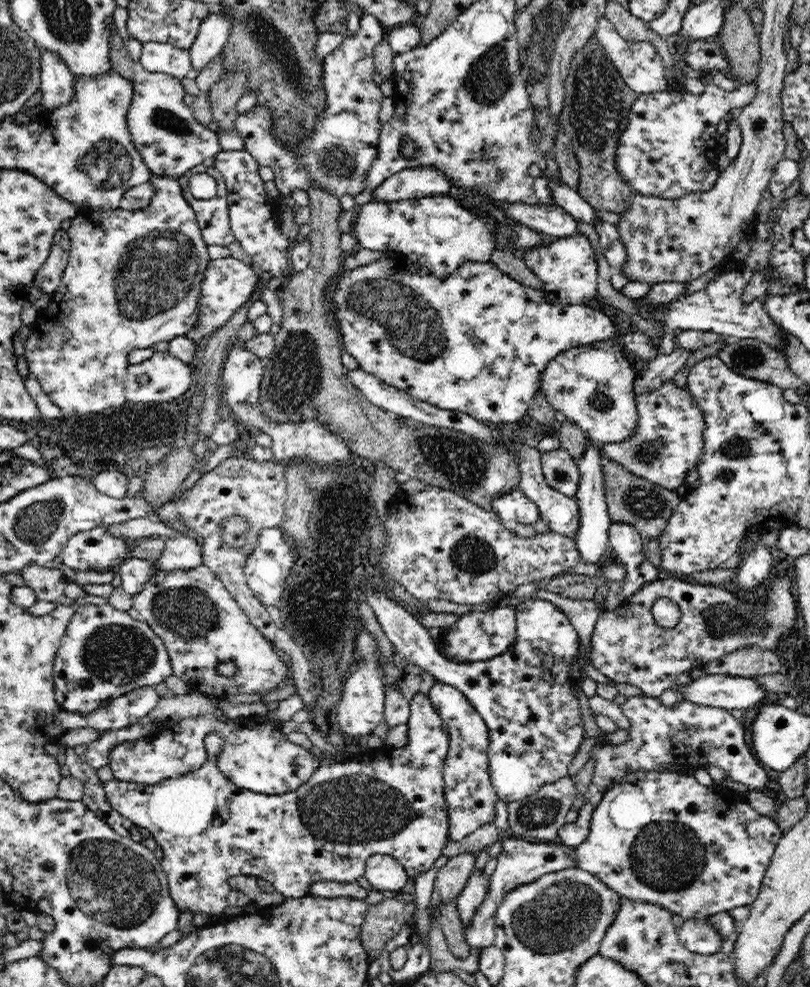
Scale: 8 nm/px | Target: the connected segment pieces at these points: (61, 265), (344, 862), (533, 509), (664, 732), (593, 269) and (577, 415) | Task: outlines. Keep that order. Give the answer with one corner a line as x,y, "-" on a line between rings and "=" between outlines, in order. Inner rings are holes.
58,230
53,236
53,246
46,262
38,269
33,286
43,294
52,295
60,287
70,252
70,237
66,230
=
418,692
409,702
410,716
406,722
409,743
405,747
391,748
387,751
380,748
368,750
360,756
349,757
341,762
322,764
310,780
294,792
282,793
281,795
256,794
256,792
240,788
230,782
217,767
218,754
222,750
222,735
218,735
218,731
212,731
205,736
205,751
209,753
210,760
202,768
198,768
198,771
174,776
153,785
113,779
103,783
107,802
111,808
131,820
136,826
146,828
157,844
160,845
163,852
160,864
169,884
170,896
176,902
180,913
190,911
194,915
206,914
208,917
223,914
225,908
229,906
228,894
232,889
228,884
230,876
246,875
264,879
274,885
274,894
284,895
288,899
309,895
310,886
318,882
353,883
360,876
364,876
367,858
374,856
374,854
393,856
406,869
408,878
414,879
420,872
430,870
434,866
436,859
442,856
442,849
451,841
449,840
449,814
443,789
445,785
443,769
447,758
448,744
450,744
450,735
447,734
446,725
444,725
442,719
438,718
434,706
430,703
428,693
421,694
=
518,488
492,500
493,510
501,520
534,524
541,516
538,507
=
632,696
620,709
630,721
630,738
620,746
600,746
600,752
596,754
596,772
592,778
594,790
584,794
585,804
579,809
576,821
564,823
557,832
557,841
566,846
573,848
586,840
593,812
605,792
615,784
626,782
626,776
637,772
662,772
668,766
678,766
684,770
682,775
692,775
696,766
698,769
714,766
721,768
726,777
745,784
750,790
760,790
775,779
769,770
762,767
753,752
748,724
740,724
724,708
682,700
682,704
670,710
660,698
=
582,233
557,239
547,246
539,245
522,252
524,262
542,280
545,298
560,305
589,304
598,296
598,262
590,240
=
612,339
576,346
554,356
542,370
539,390
554,407
560,419
566,419
597,444
622,441
638,425
633,382
634,369
628,353

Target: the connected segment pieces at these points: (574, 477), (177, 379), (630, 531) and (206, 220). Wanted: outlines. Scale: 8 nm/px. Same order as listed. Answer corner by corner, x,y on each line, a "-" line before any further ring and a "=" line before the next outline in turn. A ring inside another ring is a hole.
566,449
541,453
541,465
545,481
566,497
573,497
579,487
579,468
=
169,351
154,352
148,360
131,364
127,368
125,391
127,402
170,402
179,396
185,396
193,388
195,380
189,363
172,356
=
613,522
608,536
613,552
616,552
626,569
622,594
628,599
645,584
657,580
657,567
646,561
642,551
643,536
631,524
=
200,164
188,170
182,177
178,177
177,180
182,188
182,195
189,201
189,205
195,213
206,244
225,247
232,244
235,236
231,232
227,199
228,191
222,174
214,166
-
201,173
210,174
217,183
217,194
210,200
198,200
190,193
189,179
194,174

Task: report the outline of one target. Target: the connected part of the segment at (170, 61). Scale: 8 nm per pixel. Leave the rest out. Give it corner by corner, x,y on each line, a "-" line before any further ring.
145,42
137,68
182,79
190,72
190,53
188,49
176,48
173,44

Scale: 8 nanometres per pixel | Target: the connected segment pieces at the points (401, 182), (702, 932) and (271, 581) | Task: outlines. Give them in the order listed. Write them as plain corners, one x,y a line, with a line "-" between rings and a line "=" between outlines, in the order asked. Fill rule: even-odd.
405,168
390,176
372,193
373,200
398,201
412,200
418,197
446,195
452,185
446,173
440,168
=
705,918
685,919
677,930
678,938
686,949
701,955
713,955
722,948
722,935
=
279,527
264,528
258,532
257,541
250,556
247,556
243,569
247,585
263,605
274,606
278,604
280,594
286,588
286,578
290,576
296,559
296,548
290,545
290,541
286,539

